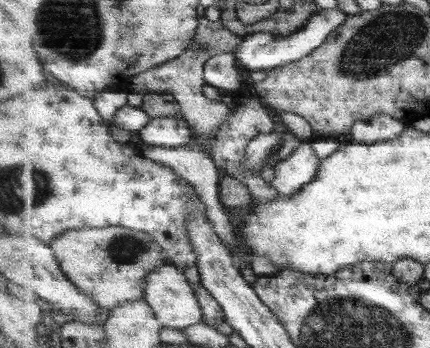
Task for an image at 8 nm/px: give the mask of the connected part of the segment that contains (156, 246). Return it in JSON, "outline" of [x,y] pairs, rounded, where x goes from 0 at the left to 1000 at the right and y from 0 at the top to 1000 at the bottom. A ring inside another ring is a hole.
{"outline":[[[256,649],[237,658],[200,655],[158,661],[130,684],[119,707],[130,724],[142,767],[153,790],[205,851],[237,885],[270,888],[312,862],[335,865],[347,784],[384,764],[381,713],[337,664],[321,664],[284,649]]]}

